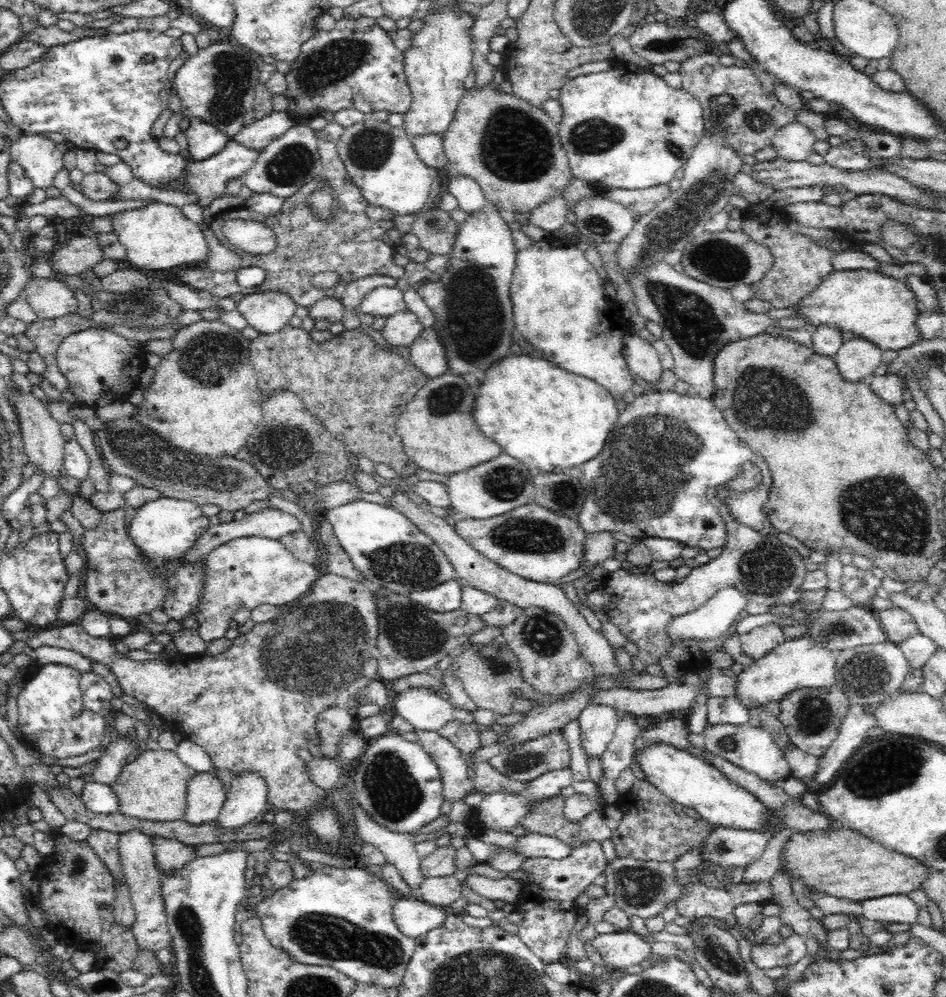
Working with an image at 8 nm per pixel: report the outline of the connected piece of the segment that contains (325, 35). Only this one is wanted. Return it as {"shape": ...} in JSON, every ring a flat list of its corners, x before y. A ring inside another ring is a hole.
{"shape":[[342,18,334,25,332,30,316,31,308,40,305,40,301,44,301,49,297,59,293,60,290,65,291,67,286,73,286,82,288,82,286,98,290,100,288,114,314,114,314,116,320,116,320,114,316,114,316,112,339,112,344,111,345,109,354,109,354,111,362,112,367,116,378,111,386,111,389,114,404,115,410,109,412,103,412,91,408,89,408,80,406,80,406,74,403,70,403,53,394,45,392,38,388,35,388,31,382,29,378,23,376,23,376,18]]}

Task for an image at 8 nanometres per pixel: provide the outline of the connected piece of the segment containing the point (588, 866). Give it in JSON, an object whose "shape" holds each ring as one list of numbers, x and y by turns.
{"shape":[[588,839,587,844,574,847,568,858,554,860,548,857,530,857,521,864,520,870,528,874,528,880,520,893,516,908,516,912,524,918,518,924,518,936,544,964,560,961,564,956,568,936,574,930,574,922,578,920,578,908,574,900,593,883,596,876,604,872,607,862,601,843]]}

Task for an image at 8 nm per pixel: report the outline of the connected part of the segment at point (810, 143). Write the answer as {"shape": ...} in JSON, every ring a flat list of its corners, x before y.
{"shape":[[796,121,775,133,773,146,779,158,801,162,806,161,807,157,814,153,816,142,814,133]]}

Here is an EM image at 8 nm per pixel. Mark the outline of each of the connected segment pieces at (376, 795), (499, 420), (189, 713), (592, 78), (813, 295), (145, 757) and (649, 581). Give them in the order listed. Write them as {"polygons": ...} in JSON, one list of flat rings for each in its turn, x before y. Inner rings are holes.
{"polygons":[[[391,731,370,739,351,775,352,791,361,810,373,822,396,834,416,832,440,816,444,802,441,772,417,741,405,740]],[[508,356,480,384,472,414,476,425,533,473,562,473,598,456,620,414,607,388,541,357]],[[328,573,324,576,320,576,313,588,310,589,307,596,296,600,298,606,296,606,296,614,294,614,294,608,292,606,284,605,280,607,280,615,276,616,274,620,264,622,262,624,256,624,252,630,247,634,239,634,239,636,232,641,232,646,228,648,223,653,216,656,213,655,203,655,198,658,190,658,188,664,186,660,175,660,173,658,164,659,150,659,144,661,133,660,129,657,124,657,118,651,116,651,116,646,114,644,115,639,100,639,93,638,89,636,82,626,78,623,72,623,70,625,55,625,47,629,35,629,35,634,26,640,26,645,28,649,38,649,42,646,54,646,57,648,64,648,65,650,72,650,74,652,79,652,82,656,88,658,93,663,100,662,104,666,108,666,112,671,112,674,116,676,121,690,126,692,128,696,134,696,138,698,138,702,144,702,148,704,150,709,156,710,158,716,164,721,164,724,168,725,170,728,178,728,182,734,186,734,192,742,202,746,204,750,209,754,213,766,216,766,217,770,228,770,236,776,241,776,246,774,246,772,253,772,257,776,261,776,267,784,267,799,268,802,272,802,272,809,274,810,285,810,288,812,294,812,295,814,302,814,303,810,316,808,317,804,329,797,328,790,324,790,316,786,307,771,306,761,300,759,296,752,299,748,307,749,310,742,317,744,319,746,319,734,316,730,317,717,332,708,340,692,355,679,357,679,362,671,363,662,370,658,377,651,377,637,379,636,379,608,377,608,379,601,383,599,378,599,378,595,375,590,372,590,370,585,359,584,355,580,350,580,347,577,336,576,334,574]],[[617,58,608,71,576,76,566,82,560,89,559,101,564,116,558,124,558,133,572,174,590,185,602,184,608,190,644,190,668,184,705,137,704,111,690,93,671,88,650,68,638,68]],[[833,270,811,293,798,301,796,318,806,320,812,328,829,324,842,333,844,330,854,332,882,351,898,351,912,346,917,339,915,318,919,310,914,296,910,286,878,271]],[[148,748,132,762,126,763,111,789,117,796,119,812,132,819,170,822,180,820,185,813,187,788,196,771,188,767,175,751]],[[722,503,720,515,726,523,724,552,707,564,694,567,686,578,660,582,653,575,634,574,620,568,604,580,603,591,610,594,610,602,604,608,608,619,614,627,618,627,621,635,638,647,637,656,645,666,658,664,662,656,670,656,679,662,685,673,700,673,710,668,710,658,707,656,714,651,723,650,725,641,736,634,735,627,746,616,764,614,774,604,793,608,794,602,801,599,802,585,808,574,805,568,808,560,800,556,796,548,780,543,777,536,764,536,750,526,738,523,734,515,728,511,726,503],[727,587,742,593,747,602,746,608,740,612,733,627,717,640,684,640,680,643,670,641,666,626,673,618,695,612,714,597,716,592]]]}

